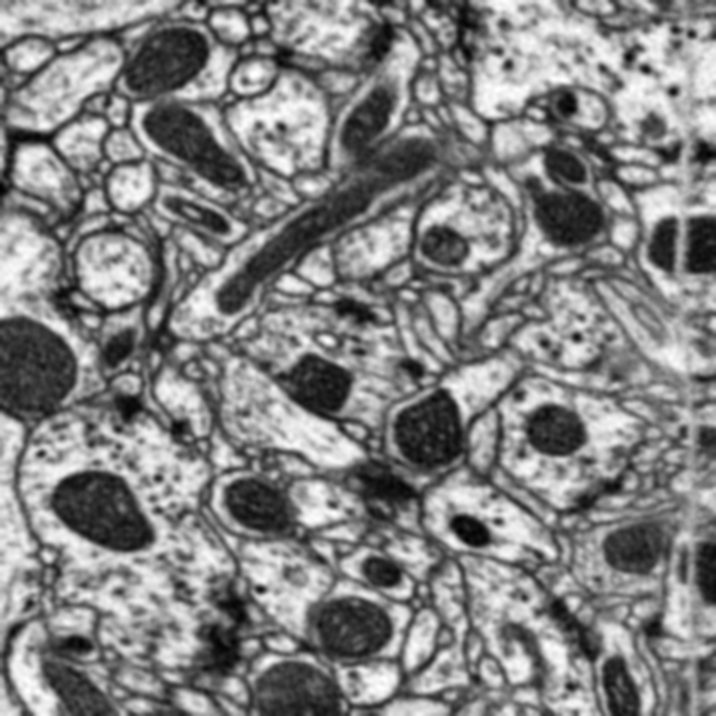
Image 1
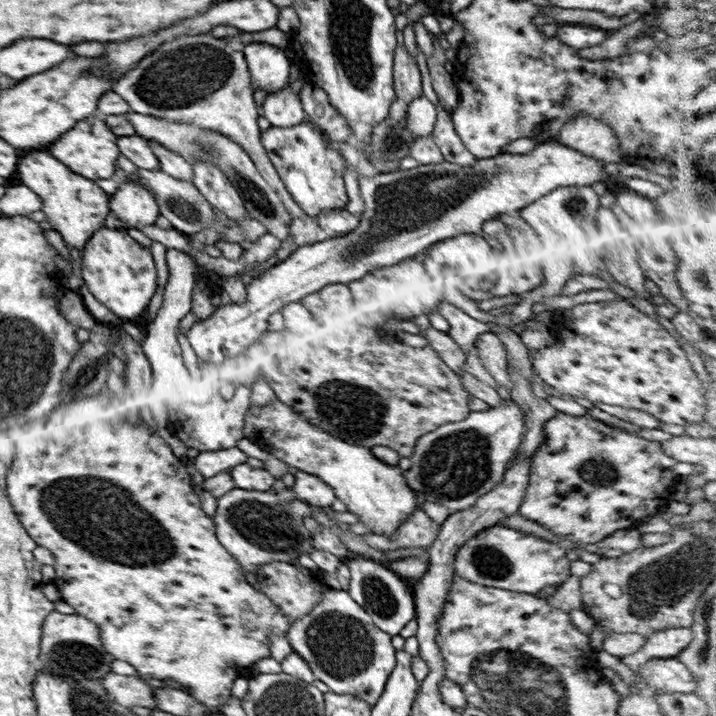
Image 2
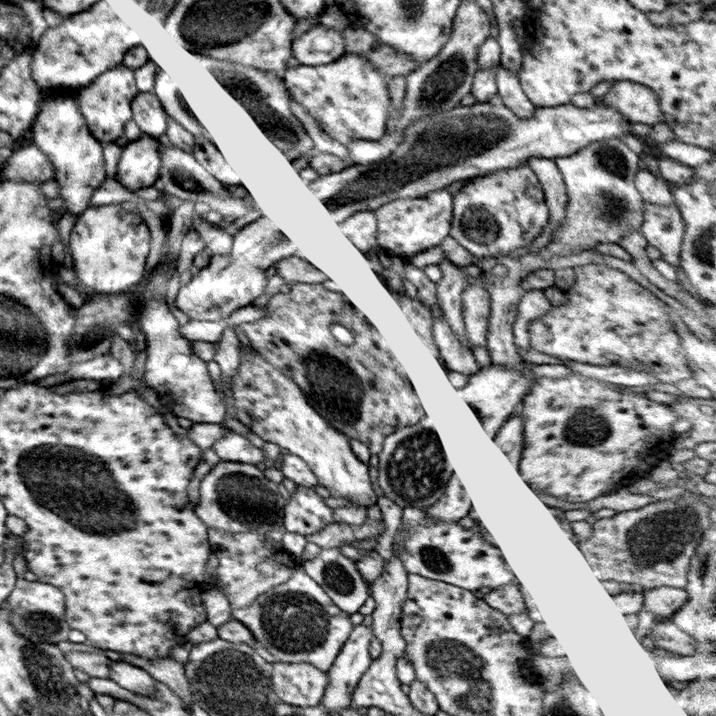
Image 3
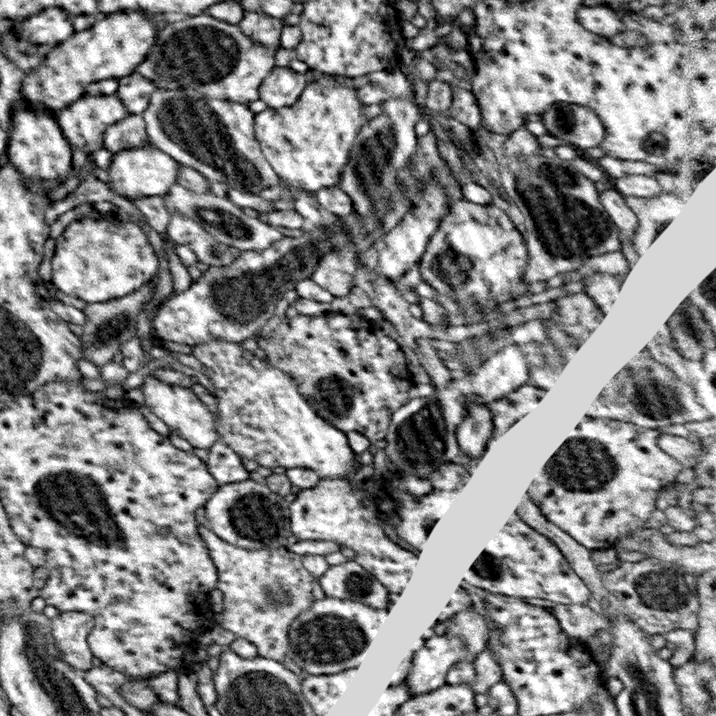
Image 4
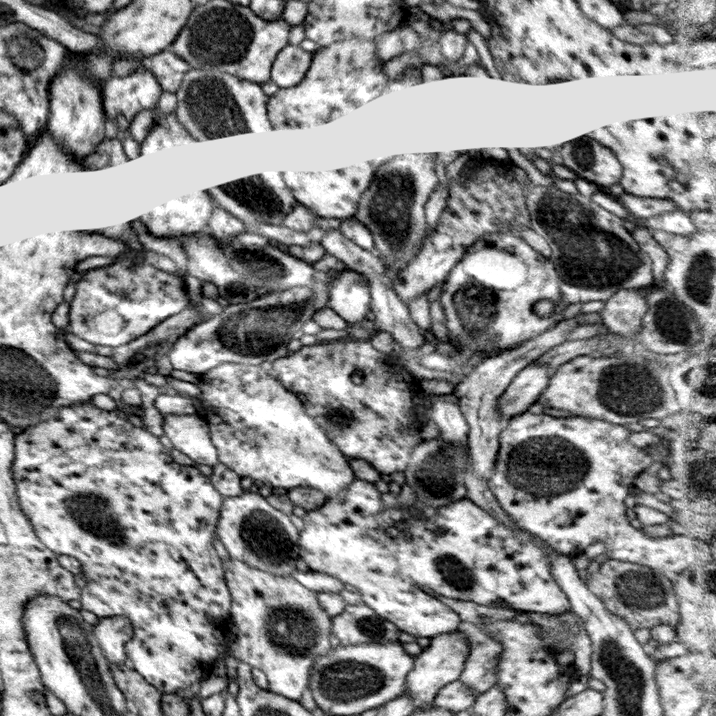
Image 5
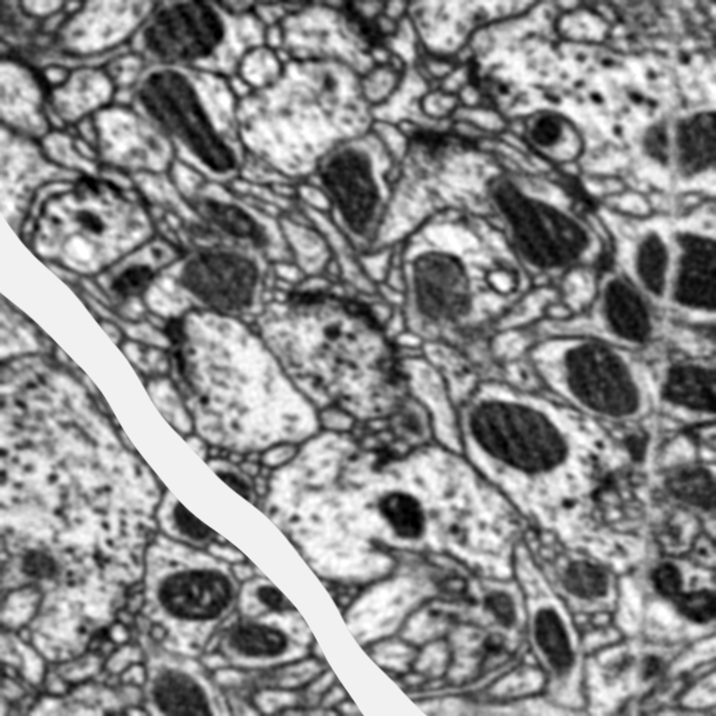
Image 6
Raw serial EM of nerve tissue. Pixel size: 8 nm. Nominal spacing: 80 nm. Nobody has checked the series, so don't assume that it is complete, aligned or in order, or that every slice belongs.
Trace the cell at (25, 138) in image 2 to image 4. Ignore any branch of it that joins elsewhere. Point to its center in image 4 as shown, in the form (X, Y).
(111, 49)

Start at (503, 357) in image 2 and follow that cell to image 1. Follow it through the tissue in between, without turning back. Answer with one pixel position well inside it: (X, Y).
(446, 319)

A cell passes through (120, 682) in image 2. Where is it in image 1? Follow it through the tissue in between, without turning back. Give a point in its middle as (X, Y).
(142, 682)

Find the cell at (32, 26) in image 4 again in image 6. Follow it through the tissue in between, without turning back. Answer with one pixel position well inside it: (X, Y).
(41, 0)

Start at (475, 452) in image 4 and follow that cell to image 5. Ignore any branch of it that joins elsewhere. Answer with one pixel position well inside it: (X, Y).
(479, 394)

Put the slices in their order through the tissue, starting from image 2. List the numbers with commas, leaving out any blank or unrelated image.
2, 3, 1, 4, 5, 6

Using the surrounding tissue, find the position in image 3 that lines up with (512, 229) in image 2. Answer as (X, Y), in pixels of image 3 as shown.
(548, 176)

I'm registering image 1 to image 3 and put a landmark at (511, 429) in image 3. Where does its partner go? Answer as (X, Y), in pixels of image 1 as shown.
(485, 428)

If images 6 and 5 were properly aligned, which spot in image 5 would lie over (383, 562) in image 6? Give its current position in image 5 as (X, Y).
(441, 611)

